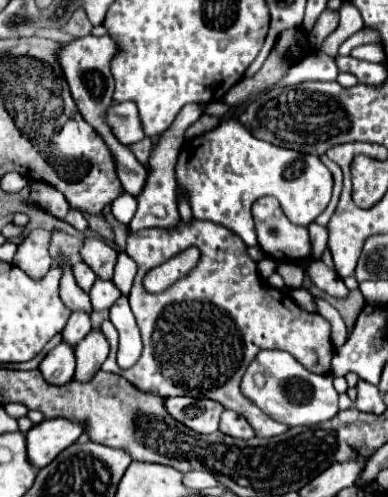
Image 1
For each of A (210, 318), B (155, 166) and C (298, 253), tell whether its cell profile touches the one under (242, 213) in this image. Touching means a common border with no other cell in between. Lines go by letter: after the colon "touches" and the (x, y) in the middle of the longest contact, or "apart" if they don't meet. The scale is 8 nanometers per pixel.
A: touches (224, 227)
B: touches (175, 167)
C: touches (281, 210)

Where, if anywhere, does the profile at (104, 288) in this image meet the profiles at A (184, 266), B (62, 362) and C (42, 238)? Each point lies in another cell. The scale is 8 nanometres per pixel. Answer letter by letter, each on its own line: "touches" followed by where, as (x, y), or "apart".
A: apart
B: apart
C: apart

